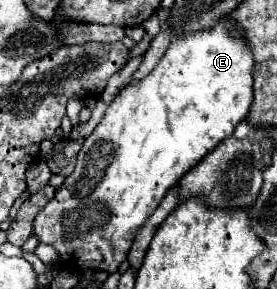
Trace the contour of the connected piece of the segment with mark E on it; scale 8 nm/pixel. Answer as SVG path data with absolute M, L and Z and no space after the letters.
M221 16L215 20L213 26L209 28L203 28L199 32L187 32L185 36L177 38L175 42L171 42L171 46L167 48L165 56L157 62L157 66L139 82L131 82L127 84L117 96L115 100L109 104L103 120L95 126L95 130L85 138L83 146L81 146L81 152L77 154L77 164L75 164L75 170L71 176L67 176L65 184L57 190L55 198L37 214L35 218L35 224L33 224L33 232L39 236L39 242L43 244L51 244L63 262L67 264L73 264L77 270L83 270L83 268L95 268L95 270L105 270L105 272L115 272L119 268L119 264L127 258L127 252L133 244L133 238L137 234L137 230L141 228L141 224L153 214L153 210L157 208L157 204L161 202L161 198L165 196L165 192L177 184L183 174L193 168L203 156L207 156L221 140L225 140L225 136L229 136L229 132L233 132L233 128L243 120L247 118L249 110L251 110L251 104L253 104L253 54L251 54L251 48L245 40L245 34L241 32L241 28L237 28L237 22L231 20L229 16Z

